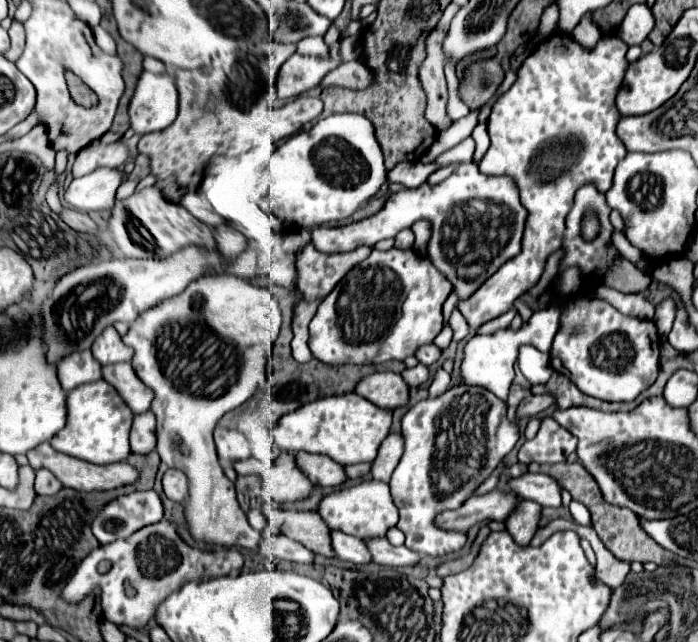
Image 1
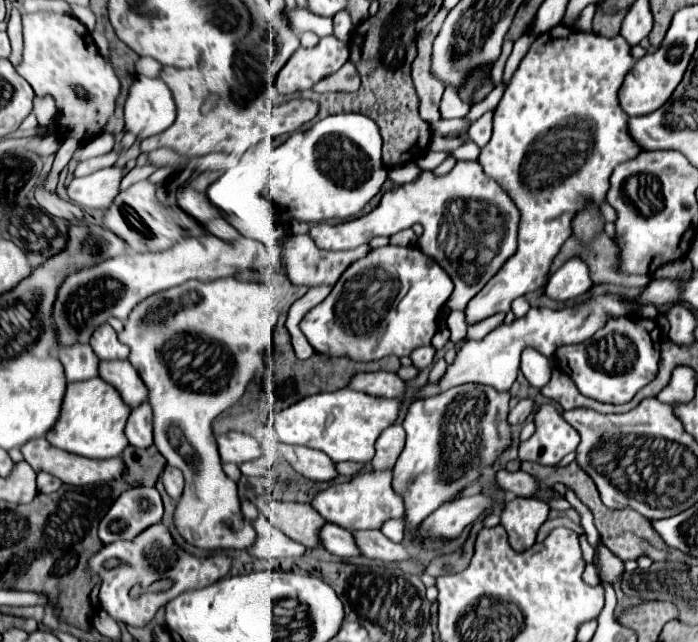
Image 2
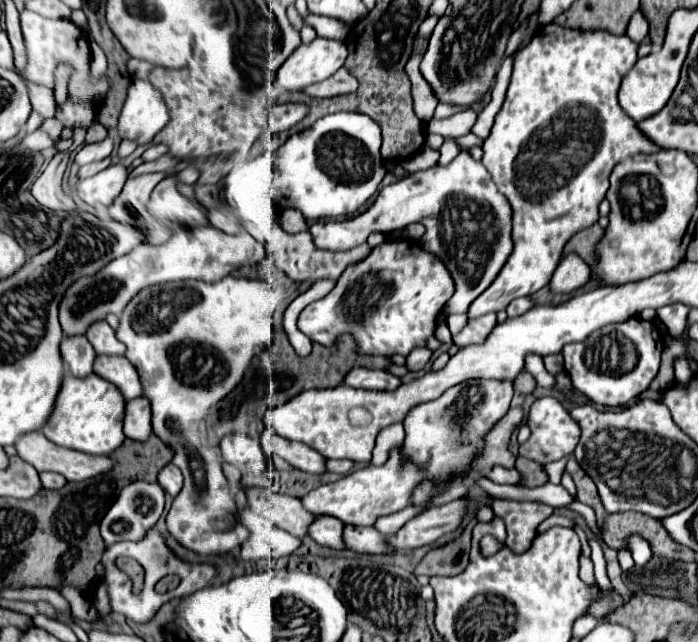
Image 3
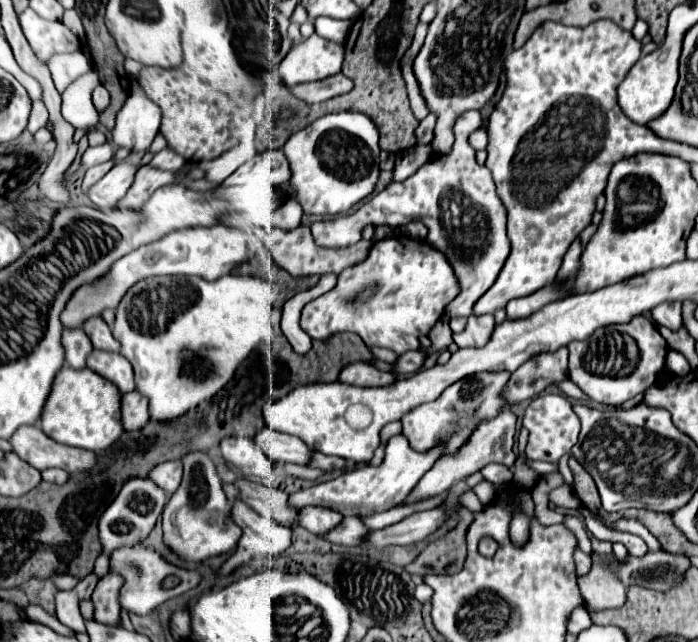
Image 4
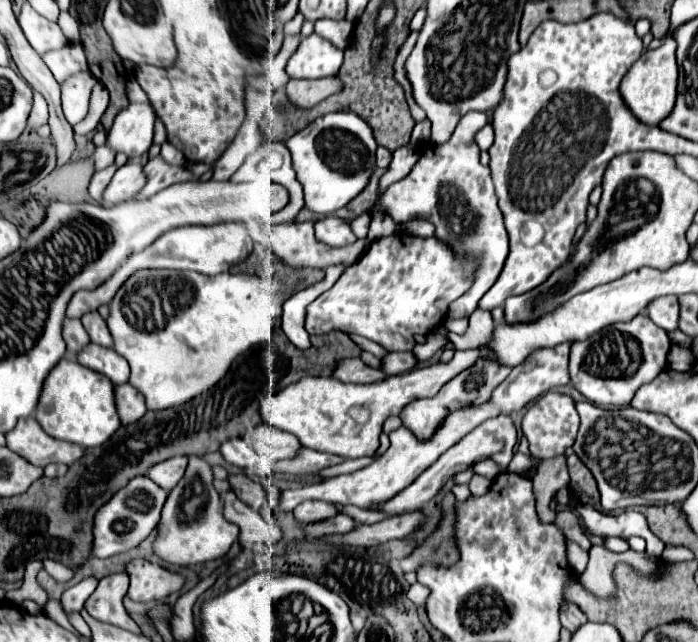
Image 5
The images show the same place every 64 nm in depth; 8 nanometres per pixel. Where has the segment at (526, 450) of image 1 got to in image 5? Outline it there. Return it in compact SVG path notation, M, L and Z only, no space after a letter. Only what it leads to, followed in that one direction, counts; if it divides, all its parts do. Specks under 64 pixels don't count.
M548 392L548 394L540 396L522 418L522 432L526 434L526 438L530 442L530 454L538 460L562 456L574 444L578 426L580 426L580 418L578 418L572 398L566 394L560 394L560 392Z

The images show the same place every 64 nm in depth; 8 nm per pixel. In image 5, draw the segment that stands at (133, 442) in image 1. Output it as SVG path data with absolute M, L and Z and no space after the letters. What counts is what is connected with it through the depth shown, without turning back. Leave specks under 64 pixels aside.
M130 384L116 386L114 394L116 394L118 414L120 414L120 420L124 426L138 422L146 414L146 400L134 386L130 386Z

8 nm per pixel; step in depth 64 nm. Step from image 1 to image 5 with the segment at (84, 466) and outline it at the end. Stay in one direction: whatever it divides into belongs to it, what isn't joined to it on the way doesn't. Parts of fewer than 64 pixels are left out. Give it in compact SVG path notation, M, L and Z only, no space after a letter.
M34 418L18 422L18 426L10 434L6 434L6 442L12 452L20 454L30 464L40 468L48 464L58 464L58 462L72 466L86 454L82 446L74 446L68 442L58 442L56 438L50 438Z

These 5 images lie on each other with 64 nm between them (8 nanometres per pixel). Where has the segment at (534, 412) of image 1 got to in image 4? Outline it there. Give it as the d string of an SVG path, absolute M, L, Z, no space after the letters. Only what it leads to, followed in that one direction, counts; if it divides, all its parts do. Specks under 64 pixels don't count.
M506 408L502 410L502 414L498 414L498 418L486 422L484 426L478 426L478 430L474 430L474 434L470 436L470 442L466 442L464 450L458 450L458 454L454 456L442 456L418 482L418 486L414 488L414 494L410 494L408 502L420 500L420 498L428 498L434 494L440 494L444 490L448 490L454 482L458 480L466 480L468 476L472 476L474 472L482 470L482 466L490 464L490 462L498 462L504 466L512 466L516 460L516 454L512 452L512 444L514 444L514 434L516 434L516 414Z

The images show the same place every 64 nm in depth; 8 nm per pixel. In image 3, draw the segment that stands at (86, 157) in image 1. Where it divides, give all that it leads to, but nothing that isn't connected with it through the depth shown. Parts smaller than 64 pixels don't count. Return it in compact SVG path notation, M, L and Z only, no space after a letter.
M104 158L104 160L100 160L100 162L92 162L92 164L86 164L86 166L82 166L82 168L78 170L78 176L80 176L80 178L88 178L88 176L94 176L94 174L98 174L100 170L108 168L110 164L112 164L112 158Z

